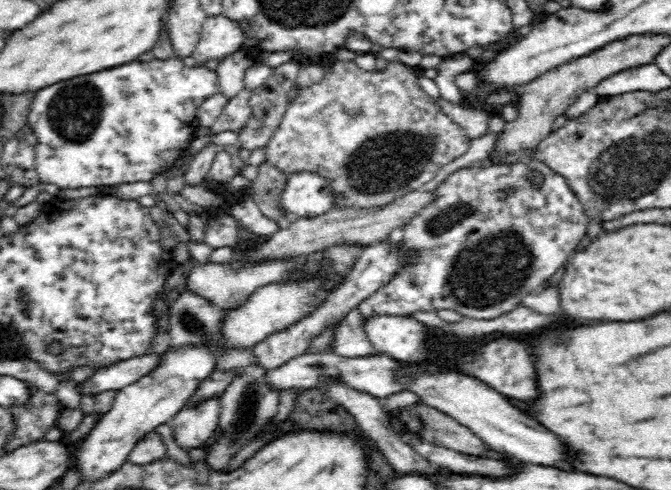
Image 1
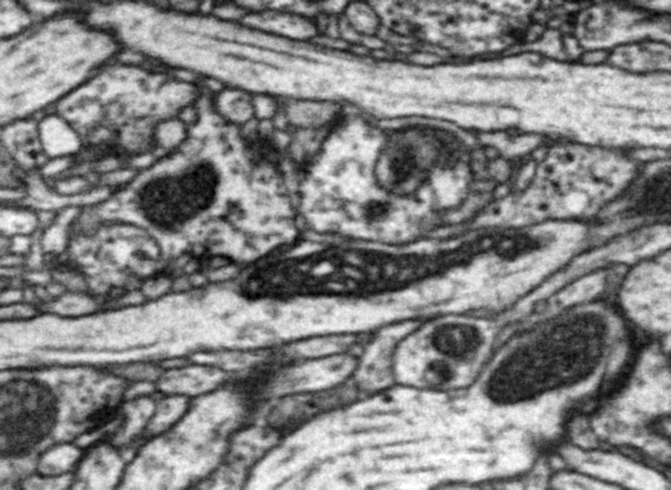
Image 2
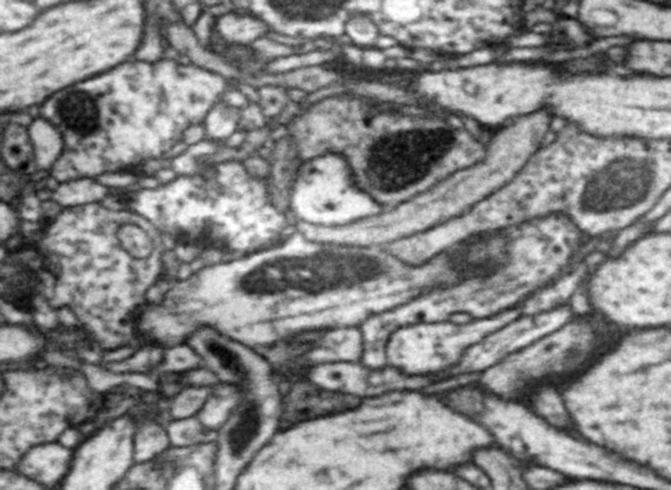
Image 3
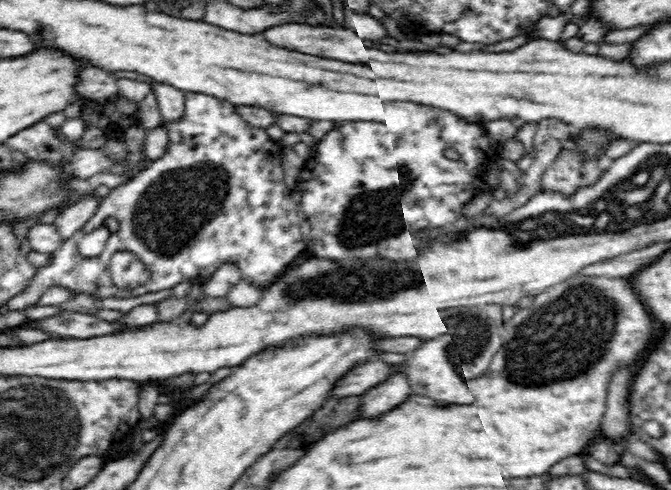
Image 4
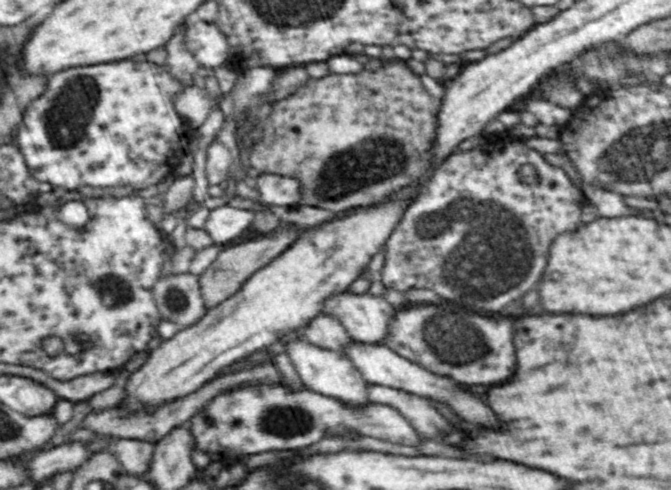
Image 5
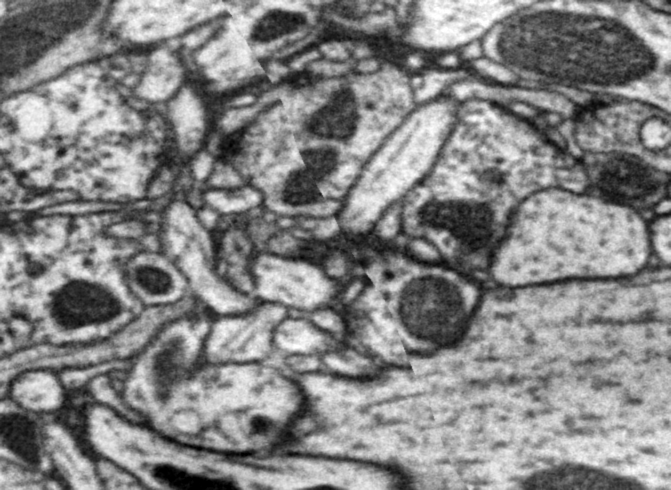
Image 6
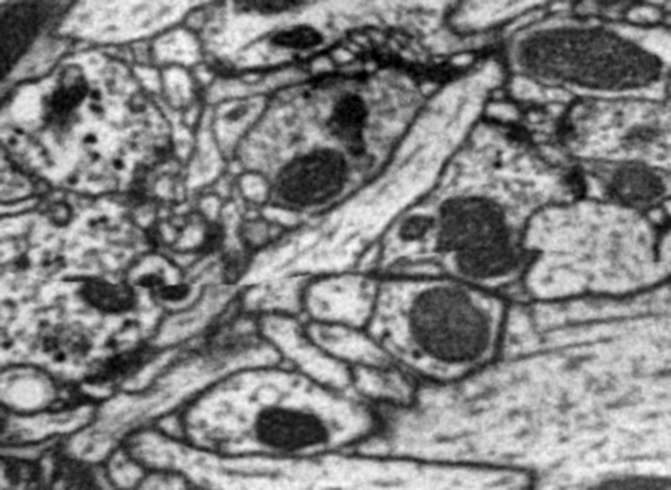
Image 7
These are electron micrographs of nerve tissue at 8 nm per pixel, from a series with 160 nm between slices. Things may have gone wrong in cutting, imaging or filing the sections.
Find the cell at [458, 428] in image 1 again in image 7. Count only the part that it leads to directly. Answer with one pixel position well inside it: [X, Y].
[373, 385]

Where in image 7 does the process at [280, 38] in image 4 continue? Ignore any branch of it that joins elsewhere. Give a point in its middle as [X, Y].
[183, 46]

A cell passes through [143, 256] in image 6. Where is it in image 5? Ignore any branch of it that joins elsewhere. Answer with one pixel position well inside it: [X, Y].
[179, 297]

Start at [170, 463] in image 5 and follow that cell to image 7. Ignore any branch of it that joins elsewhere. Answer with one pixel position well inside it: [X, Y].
[160, 488]

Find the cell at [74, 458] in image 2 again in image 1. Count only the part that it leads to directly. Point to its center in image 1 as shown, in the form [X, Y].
[33, 469]

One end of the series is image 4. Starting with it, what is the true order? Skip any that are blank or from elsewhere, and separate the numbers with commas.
4, 2, 3, 1, 5, 7, 6

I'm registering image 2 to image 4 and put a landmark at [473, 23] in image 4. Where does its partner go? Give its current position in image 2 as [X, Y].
[472, 30]

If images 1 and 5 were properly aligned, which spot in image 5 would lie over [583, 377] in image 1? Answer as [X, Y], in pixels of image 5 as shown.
[583, 377]

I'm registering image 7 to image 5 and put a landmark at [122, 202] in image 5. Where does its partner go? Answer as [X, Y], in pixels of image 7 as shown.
[113, 200]

